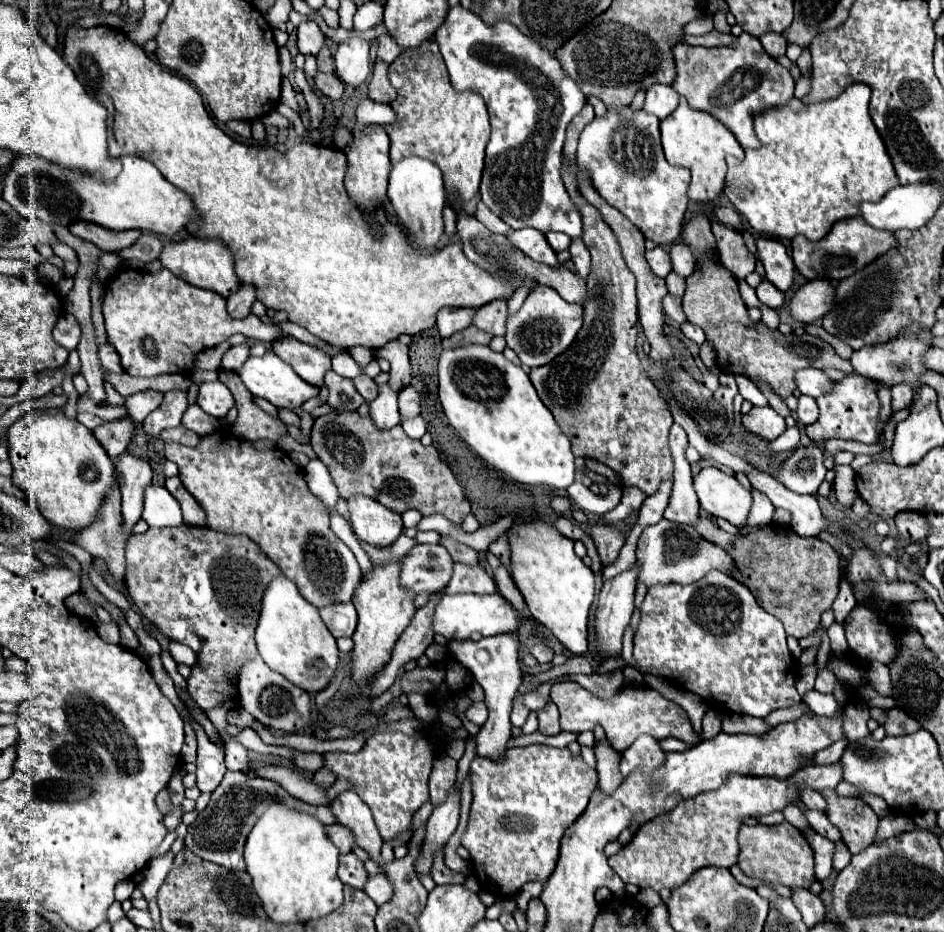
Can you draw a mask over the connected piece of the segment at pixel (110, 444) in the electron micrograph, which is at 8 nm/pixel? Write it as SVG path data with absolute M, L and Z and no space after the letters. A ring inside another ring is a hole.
M118 419L96 427L92 433L98 439L98 443L104 447L108 457L116 459L120 453L126 451L132 439L132 431L134 431L134 423L130 419Z

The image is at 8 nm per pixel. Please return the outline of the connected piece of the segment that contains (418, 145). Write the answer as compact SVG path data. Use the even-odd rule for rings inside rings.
M424 41L418 49L418 59L414 59L414 49L406 49L390 65L390 83L398 91L392 109L396 121L382 125L390 137L390 161L396 163L404 157L416 155L436 163L442 171L444 187L454 197L448 199L452 209L460 209L466 215L474 215L478 205L478 185L484 167L484 149L490 139L490 123L486 105L480 95L472 91L456 93L450 85L444 59L434 41ZM454 201L458 205L454 205Z

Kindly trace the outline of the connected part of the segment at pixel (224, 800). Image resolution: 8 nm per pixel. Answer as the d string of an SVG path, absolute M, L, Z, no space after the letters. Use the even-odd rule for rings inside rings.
M226 771L222 783L212 791L212 797L210 797L206 809L202 813L198 813L196 821L188 827L184 843L190 845L190 849L206 861L214 861L214 863L224 865L224 867L234 869L234 871L246 871L246 863L244 863L244 857L242 857L246 837L252 831L258 817L266 811L268 803L272 803L272 801L280 801L286 807L292 807L300 813L308 813L308 815L316 817L318 821L322 821L324 825L336 823L328 805L304 803L304 801L292 797L276 781L262 779L262 777L252 777L248 773L242 773L242 771Z

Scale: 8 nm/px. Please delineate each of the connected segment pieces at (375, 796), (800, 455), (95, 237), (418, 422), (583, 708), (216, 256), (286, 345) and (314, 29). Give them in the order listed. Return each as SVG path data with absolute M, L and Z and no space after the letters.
M434 729L420 737L410 737L400 731L378 731L358 753L324 753L324 769L352 783L352 791L370 807L382 839L390 841L410 827L412 815L428 801L428 777L440 741L442 737L438 739Z
M814 441L800 445L792 457L772 473L778 483L800 495L814 495L824 481L824 475L826 467L822 463L822 443Z
M88 221L72 223L70 233L84 239L84 241L94 243L102 251L122 251L124 247L130 247L142 235L136 229L112 231L112 229L106 229L106 227L100 227L96 223L88 223Z
M418 415L416 419L404 421L404 423L402 423L402 427L404 427L406 435L408 435L408 437L412 437L412 439L420 439L420 437L426 433L426 421L424 421L420 415Z
M564 681L564 685L552 687L550 699L556 703L560 711L560 725L564 731L582 733L582 731L592 731L596 725L602 725L608 741L616 751L628 749L634 743L634 739L642 733L652 735L658 741L666 737L676 737L688 745L700 743L688 721L688 715L680 707L676 707L676 703L668 703L664 697L660 697L660 693L656 693L650 687L624 687L612 699L602 701L590 691L586 691L584 687L580 687L578 683Z
M188 237L178 243L168 243L162 249L158 259L166 269L170 269L174 275L184 279L186 283L196 285L200 289L214 291L214 293L222 295L224 299L228 299L232 293L236 293L240 289L240 281L234 273L234 259L232 259L228 247L220 241L204 241L204 239Z
M282 337L272 341L272 351L284 359L304 381L320 387L324 373L330 369L330 359L324 351L296 341L294 337Z
M306 21L298 25L298 51L302 55L318 55L324 47L324 33L314 21Z

